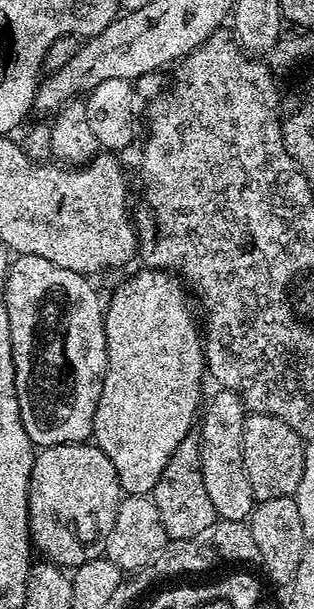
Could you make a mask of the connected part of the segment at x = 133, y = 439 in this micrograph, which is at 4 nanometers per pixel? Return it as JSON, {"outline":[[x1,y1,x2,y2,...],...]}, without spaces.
{"outline":[[143,267,141,271,128,277,104,308,106,373,92,440,116,466,123,493,149,497,168,458,199,419,204,404,202,376,204,380,207,371,204,336,199,321,194,321,183,281,165,270]]}

